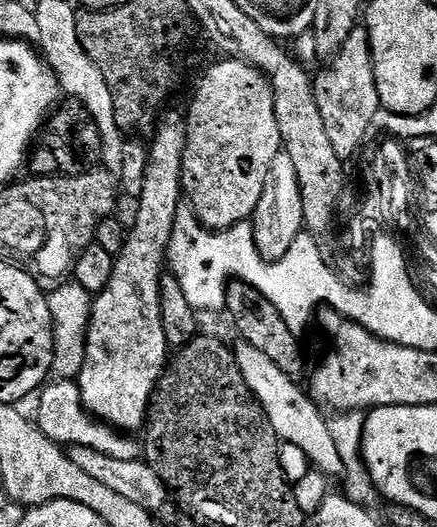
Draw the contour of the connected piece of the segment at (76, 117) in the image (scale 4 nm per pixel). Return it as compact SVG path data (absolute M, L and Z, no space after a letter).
M65 99L36 138L27 165L38 177L78 177L98 168L102 147L103 139L99 135L99 127L95 127L95 119L91 119L91 111L87 111L83 103Z

